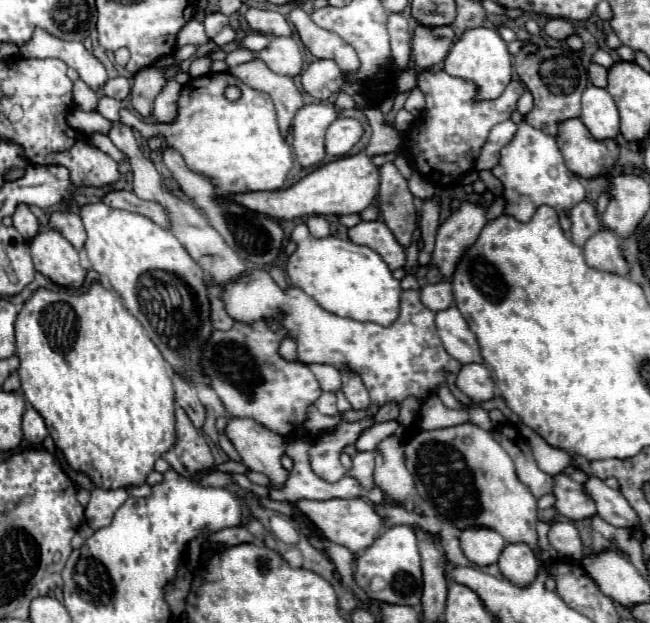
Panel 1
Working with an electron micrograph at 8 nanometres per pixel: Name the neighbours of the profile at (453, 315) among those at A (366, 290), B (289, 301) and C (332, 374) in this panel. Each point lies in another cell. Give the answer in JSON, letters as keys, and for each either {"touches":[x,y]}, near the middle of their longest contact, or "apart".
{"A":"apart","B":{"touches":[441,342]},"C":"apart"}

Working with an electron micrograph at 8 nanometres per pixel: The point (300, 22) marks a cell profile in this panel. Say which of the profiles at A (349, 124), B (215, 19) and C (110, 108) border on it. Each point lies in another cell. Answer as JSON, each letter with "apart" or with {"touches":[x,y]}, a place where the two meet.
{"A":"apart","B":"apart","C":"apart"}

